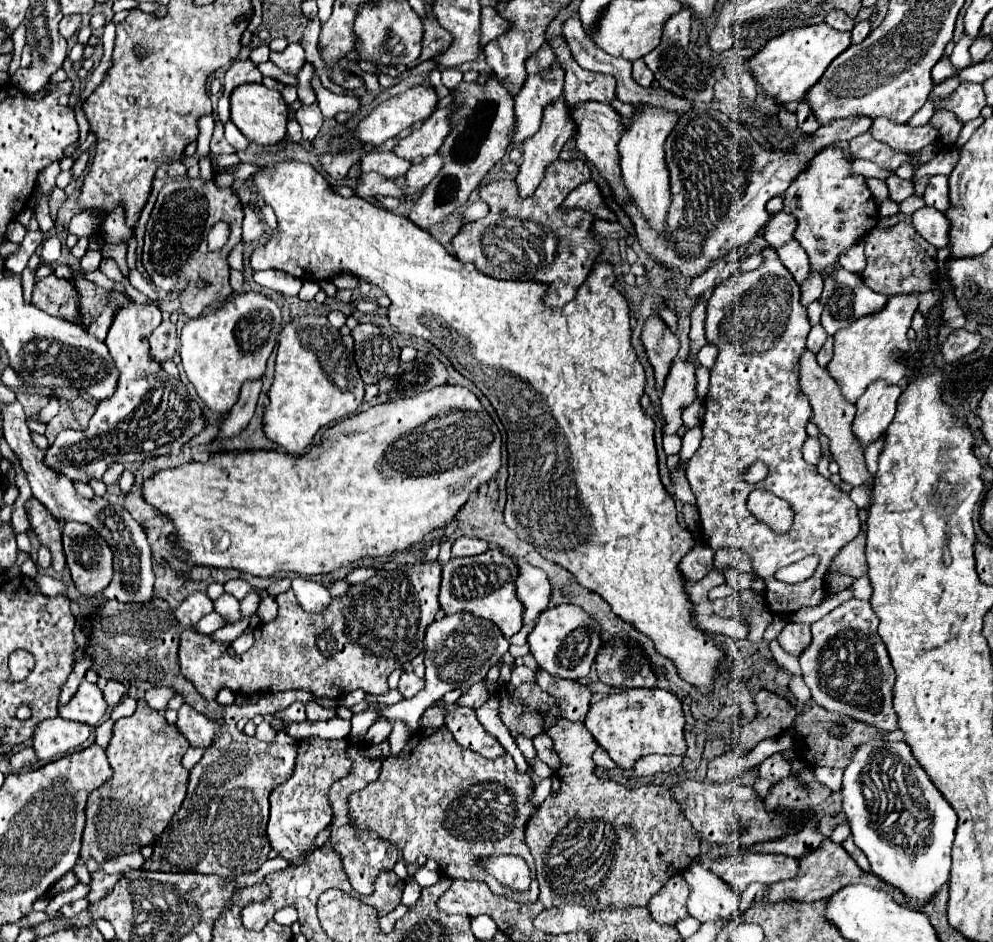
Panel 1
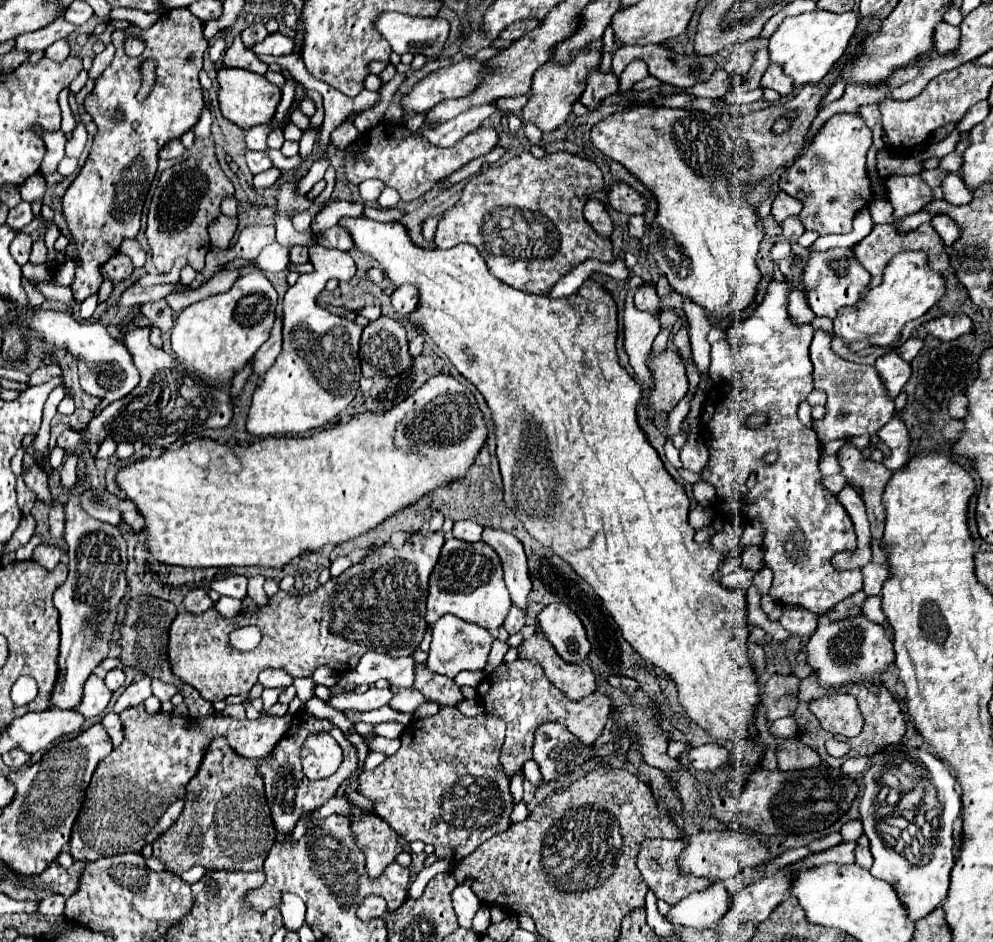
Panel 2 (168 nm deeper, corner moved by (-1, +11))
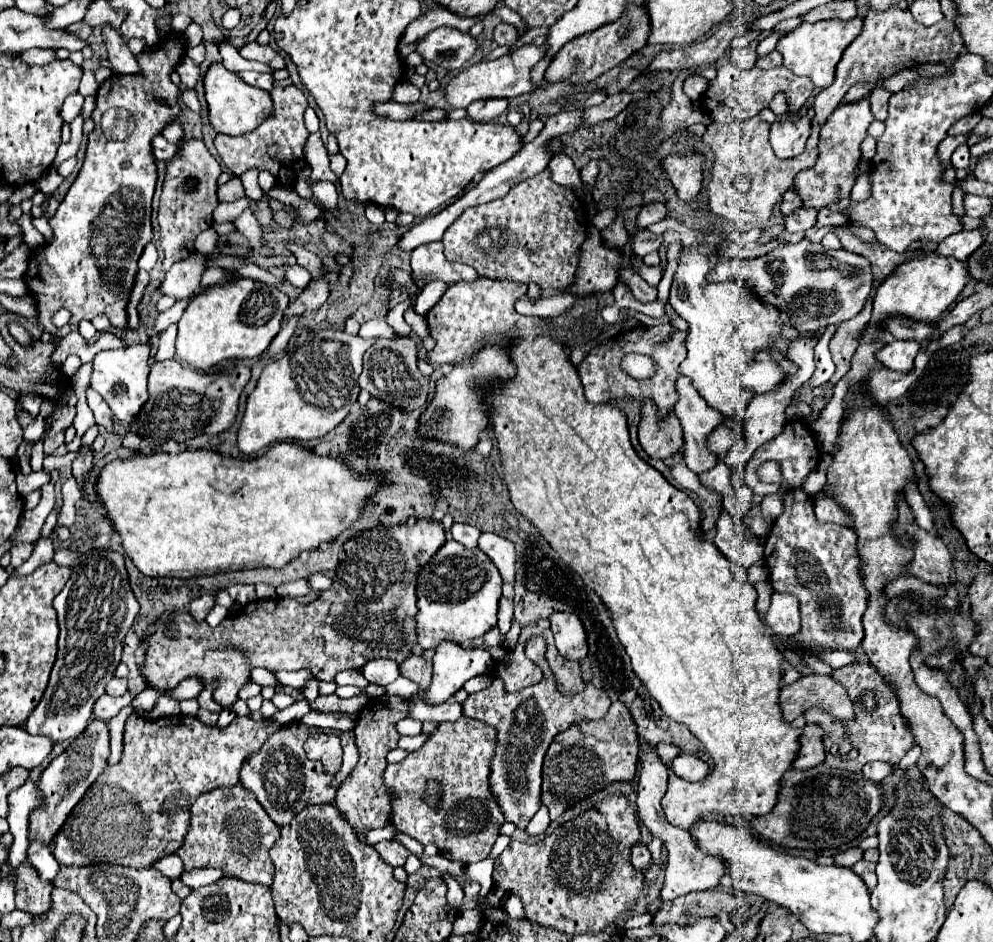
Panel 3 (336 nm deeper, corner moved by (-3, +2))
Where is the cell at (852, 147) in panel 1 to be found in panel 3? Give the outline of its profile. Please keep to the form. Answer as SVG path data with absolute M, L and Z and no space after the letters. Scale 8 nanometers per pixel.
M875 89L869 95L869 103L871 103L871 113L877 121L885 121L887 119L887 101L889 101L891 93L885 93L885 89Z

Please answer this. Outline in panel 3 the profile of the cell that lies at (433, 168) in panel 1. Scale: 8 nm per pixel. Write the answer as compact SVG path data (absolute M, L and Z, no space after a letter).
M493 99L493 101L477 101L469 105L467 119L473 123L489 123L495 121L499 115L507 111L507 99Z

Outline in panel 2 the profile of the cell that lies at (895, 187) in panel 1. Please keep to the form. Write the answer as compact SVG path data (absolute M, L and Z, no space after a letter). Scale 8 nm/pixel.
M923 170L921 172L921 178L931 186L931 188L937 188L937 186L941 186L941 182L943 182L943 176L947 176L949 172L945 172L945 170Z

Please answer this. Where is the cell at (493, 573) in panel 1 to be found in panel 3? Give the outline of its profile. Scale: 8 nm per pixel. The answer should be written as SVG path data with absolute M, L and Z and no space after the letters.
M447 539L433 561L425 565L417 577L417 633L423 649L433 649L443 639L467 643L481 639L497 625L497 611L501 599L499 569L479 549L465 549L461 543Z

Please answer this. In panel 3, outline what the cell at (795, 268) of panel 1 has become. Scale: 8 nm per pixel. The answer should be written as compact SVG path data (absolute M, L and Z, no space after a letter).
M797 209L797 213L791 213L785 219L785 231L789 231L789 233L805 231L805 229L813 227L815 221L817 221L817 213L813 213L813 209Z

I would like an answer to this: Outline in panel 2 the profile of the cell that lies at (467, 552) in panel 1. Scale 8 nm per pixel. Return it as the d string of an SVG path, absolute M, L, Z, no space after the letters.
M461 520L461 522L455 522L453 526L453 536L465 542L479 542L481 532L483 532L483 526L473 520Z

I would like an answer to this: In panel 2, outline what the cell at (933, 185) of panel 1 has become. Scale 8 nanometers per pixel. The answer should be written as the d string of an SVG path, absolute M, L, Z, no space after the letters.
M949 174L943 180L941 188L945 192L945 200L951 202L951 204L961 206L961 204L969 204L973 200L973 190L969 190L957 174Z

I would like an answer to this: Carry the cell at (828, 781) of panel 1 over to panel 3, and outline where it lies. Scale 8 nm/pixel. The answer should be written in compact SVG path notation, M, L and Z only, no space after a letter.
M877 761L877 763L869 763L869 765L865 765L863 767L863 775L869 779L869 781L873 781L873 783L877 783L877 781L881 781L883 777L887 777L889 773L891 773L891 765L889 763L883 763L883 761Z

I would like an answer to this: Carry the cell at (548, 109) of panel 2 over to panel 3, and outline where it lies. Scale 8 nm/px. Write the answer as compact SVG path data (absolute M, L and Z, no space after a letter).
M631 5L617 21L605 25L603 29L595 29L593 33L577 37L577 41L571 41L565 45L549 69L545 71L545 81L549 83L563 83L563 85L587 85L595 81L605 71L617 67L621 61L625 61L631 53L639 51L645 45L645 37L649 37L649 17L645 17L645 7Z

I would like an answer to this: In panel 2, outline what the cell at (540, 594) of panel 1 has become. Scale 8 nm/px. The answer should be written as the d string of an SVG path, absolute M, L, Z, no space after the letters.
M485 528L483 542L487 542L501 558L503 564L503 578L511 600L519 608L527 608L527 596L531 592L531 580L527 570L527 556L523 552L523 544L509 532Z

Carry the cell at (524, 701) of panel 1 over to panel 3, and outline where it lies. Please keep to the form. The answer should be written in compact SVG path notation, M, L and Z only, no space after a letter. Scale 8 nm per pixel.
M531 637L525 646L526 656L539 665L543 673L543 679L537 685L509 693L505 691L503 679L493 679L487 689L469 695L469 699L463 703L463 715L493 725L499 731L497 753L491 765L491 785L493 795L505 813L505 821L513 821L517 827L527 827L541 805L541 765L553 737L569 729L573 723L603 719L611 707L607 693L593 687L591 683L587 683L585 691L575 697L561 695L555 687L553 673L545 658L546 649L543 637Z

